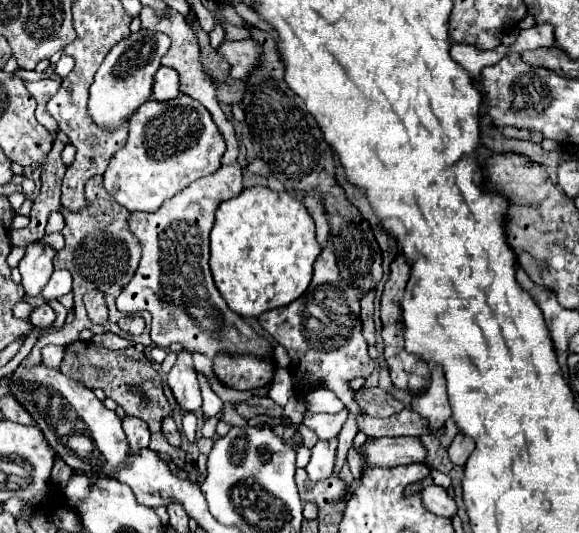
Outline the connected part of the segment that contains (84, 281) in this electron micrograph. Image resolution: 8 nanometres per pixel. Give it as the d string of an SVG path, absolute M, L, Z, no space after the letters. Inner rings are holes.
M102 176L98 178L90 178L86 182L86 198L90 206L84 206L84 210L78 212L70 212L70 210L62 210L66 226L62 230L66 244L64 248L56 254L54 258L54 268L66 268L72 272L74 276L74 306L76 306L76 318L70 324L64 324L62 330L56 330L52 334L44 334L38 338L38 342L34 344L31 353L22 361L21 366L33 367L41 363L41 350L46 344L60 344L60 346L68 346L68 342L76 342L80 332L84 328L92 330L94 334L102 334L102 332L118 332L118 318L120 312L116 308L116 296L122 292L122 288L132 280L138 262L140 262L140 244L136 242L136 238L128 232L126 228L126 218L128 218L128 210L124 210L124 206L120 206L106 190L102 184ZM92 288L100 288L106 292L106 300L108 300L108 308L110 308L110 320L106 322L106 326L96 326L92 320L88 320L82 296L92 290Z

